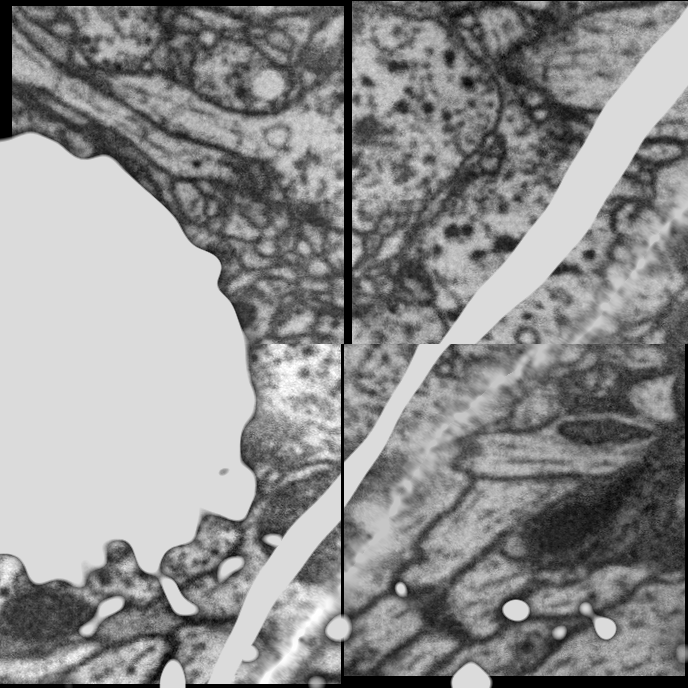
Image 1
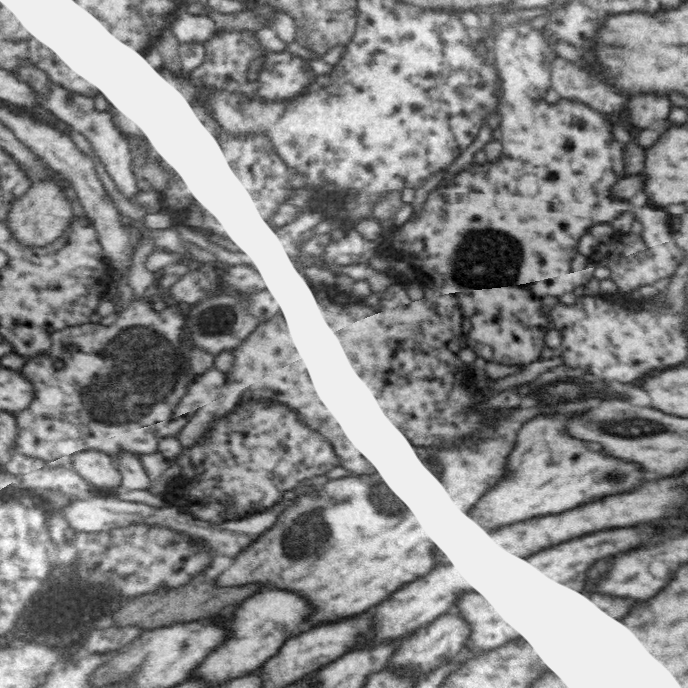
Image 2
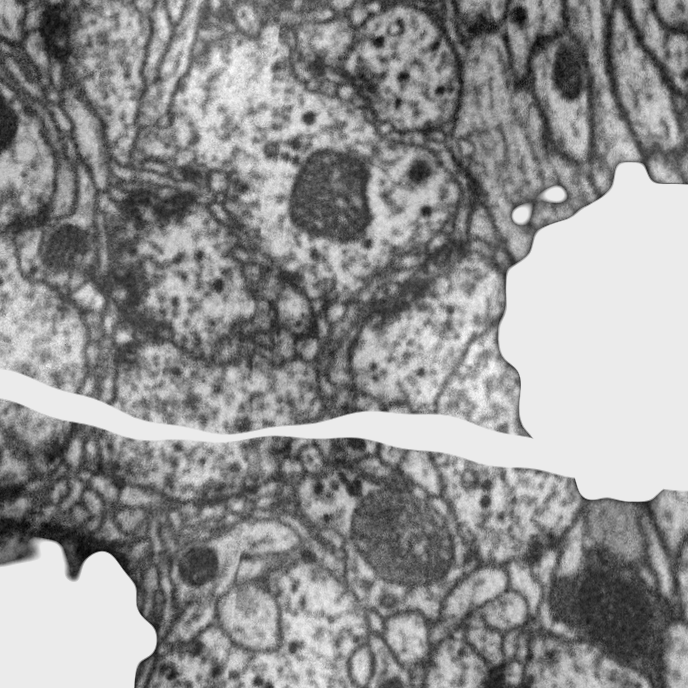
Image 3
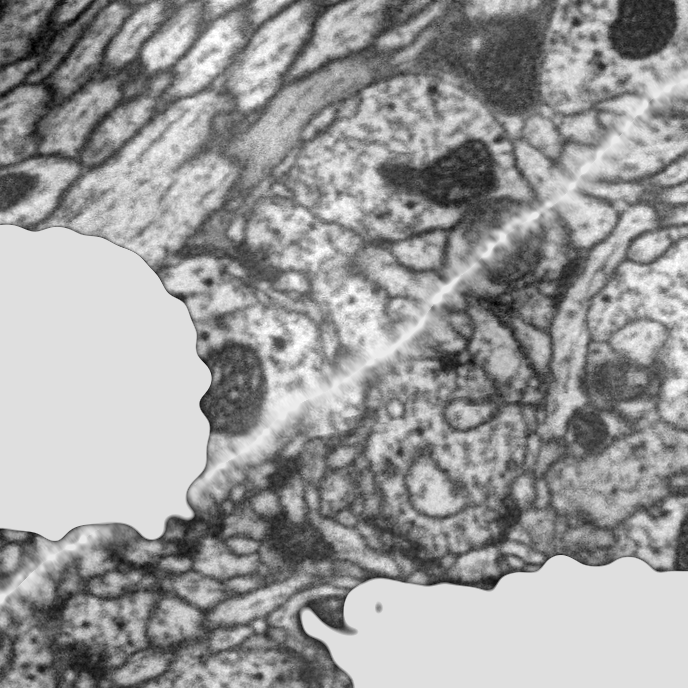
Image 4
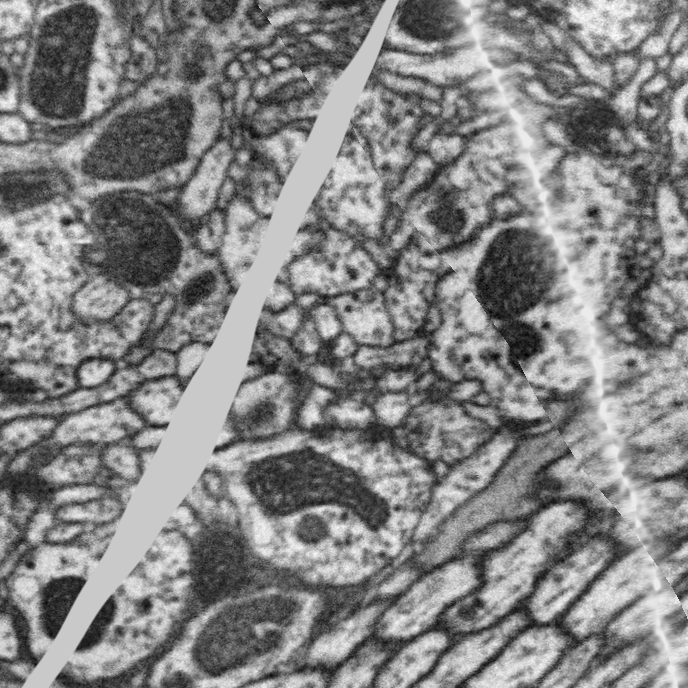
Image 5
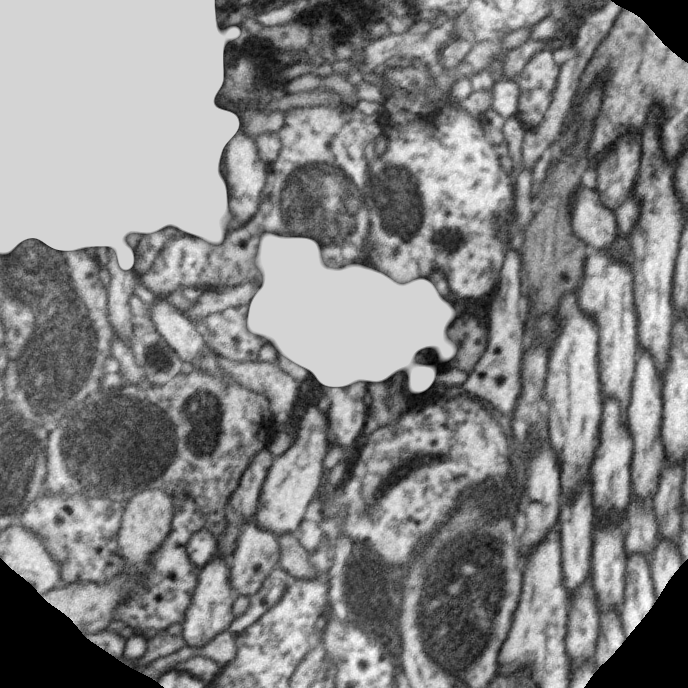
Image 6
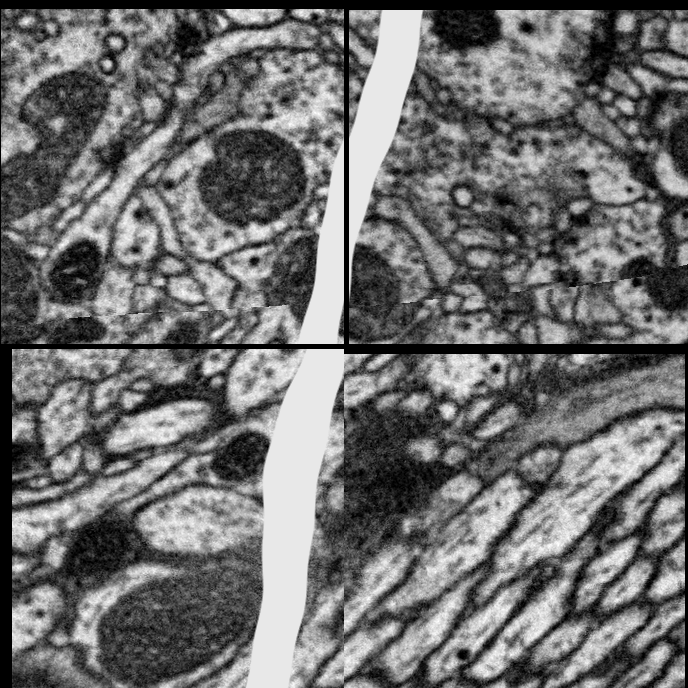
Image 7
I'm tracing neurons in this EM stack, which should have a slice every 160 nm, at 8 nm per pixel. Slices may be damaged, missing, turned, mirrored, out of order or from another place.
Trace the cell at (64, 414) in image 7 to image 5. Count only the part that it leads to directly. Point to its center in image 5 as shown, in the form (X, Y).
(111, 423)

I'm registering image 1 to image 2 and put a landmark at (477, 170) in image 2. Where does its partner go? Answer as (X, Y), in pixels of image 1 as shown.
(470, 181)

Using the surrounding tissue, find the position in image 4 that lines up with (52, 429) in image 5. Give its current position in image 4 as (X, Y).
(671, 183)

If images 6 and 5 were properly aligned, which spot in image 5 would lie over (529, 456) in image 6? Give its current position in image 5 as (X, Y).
(414, 562)

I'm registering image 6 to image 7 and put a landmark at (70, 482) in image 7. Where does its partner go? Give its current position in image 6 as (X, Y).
(301, 540)

